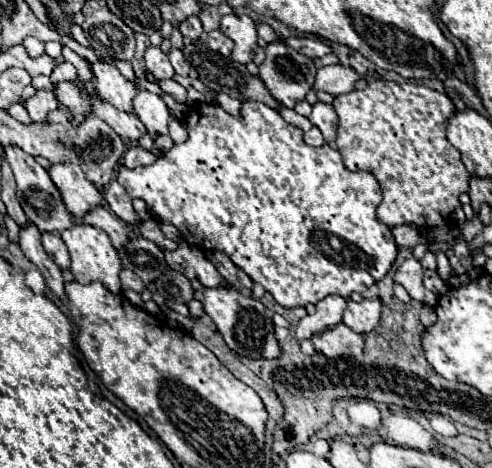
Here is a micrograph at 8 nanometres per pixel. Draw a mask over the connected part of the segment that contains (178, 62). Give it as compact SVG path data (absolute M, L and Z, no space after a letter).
M171 49L171 51L169 51L169 59L171 59L171 65L173 65L175 73L187 77L187 73L189 73L189 63L185 61L183 53L181 53L179 49Z

